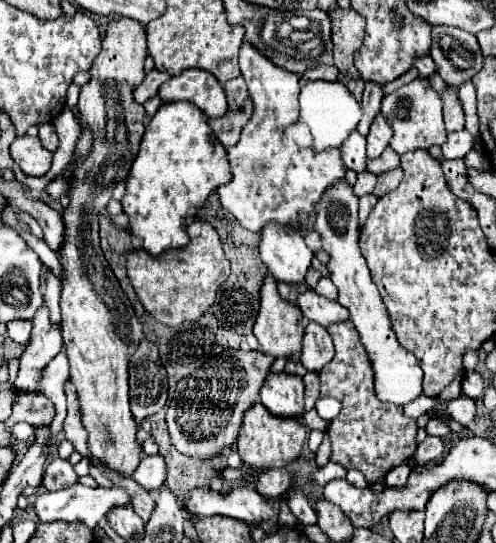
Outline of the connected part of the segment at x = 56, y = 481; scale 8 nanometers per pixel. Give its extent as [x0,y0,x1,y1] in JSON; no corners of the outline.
[43,458,79,490]

